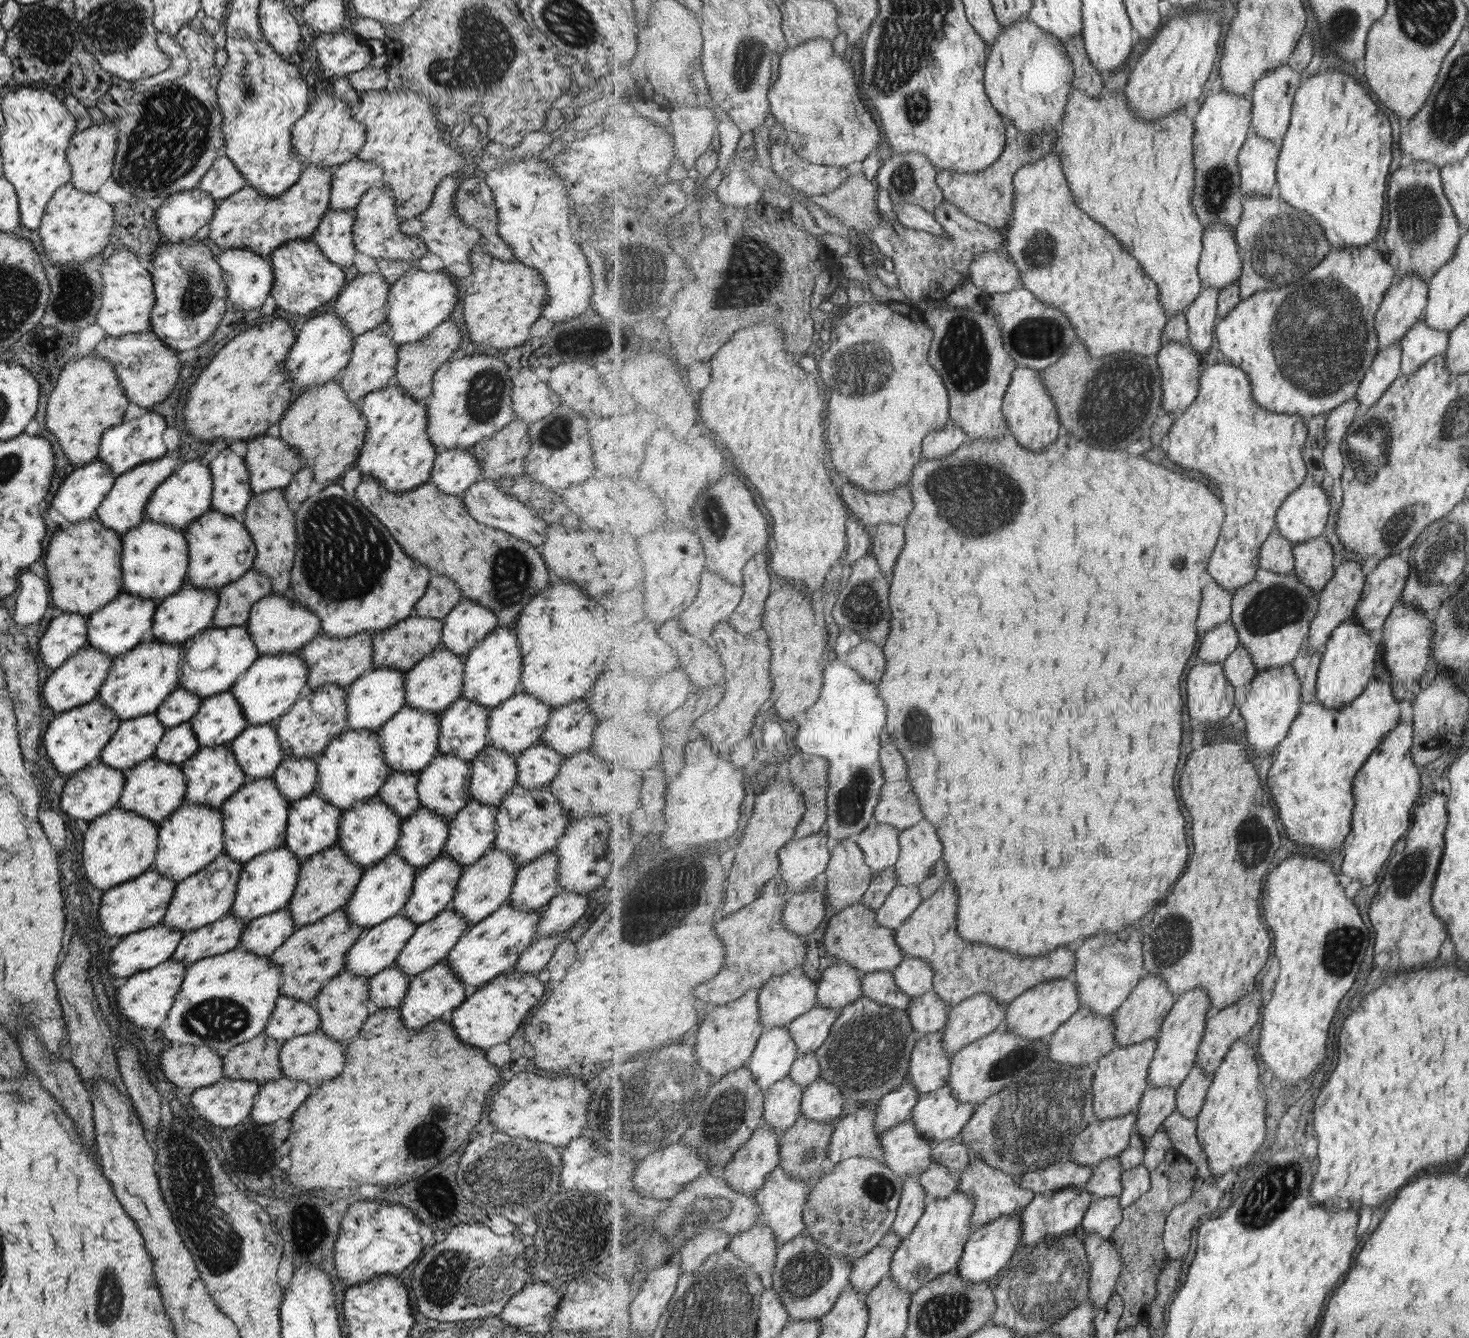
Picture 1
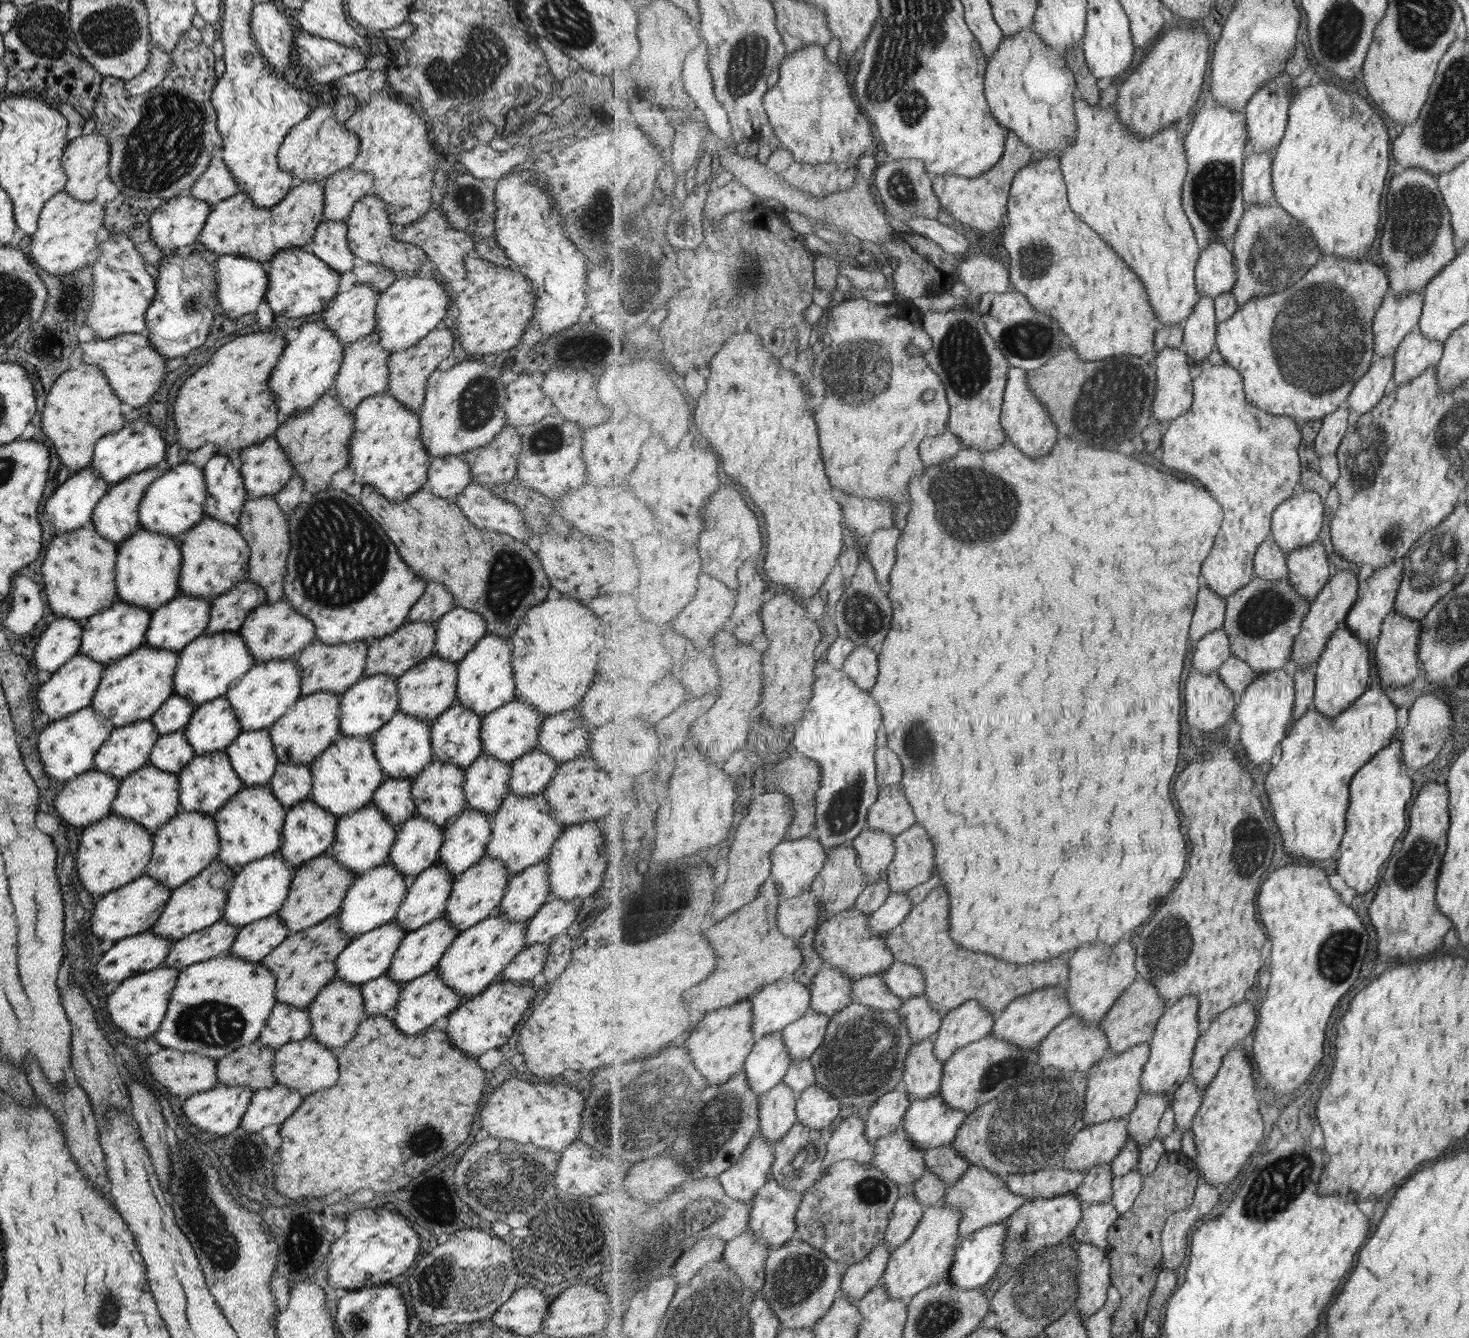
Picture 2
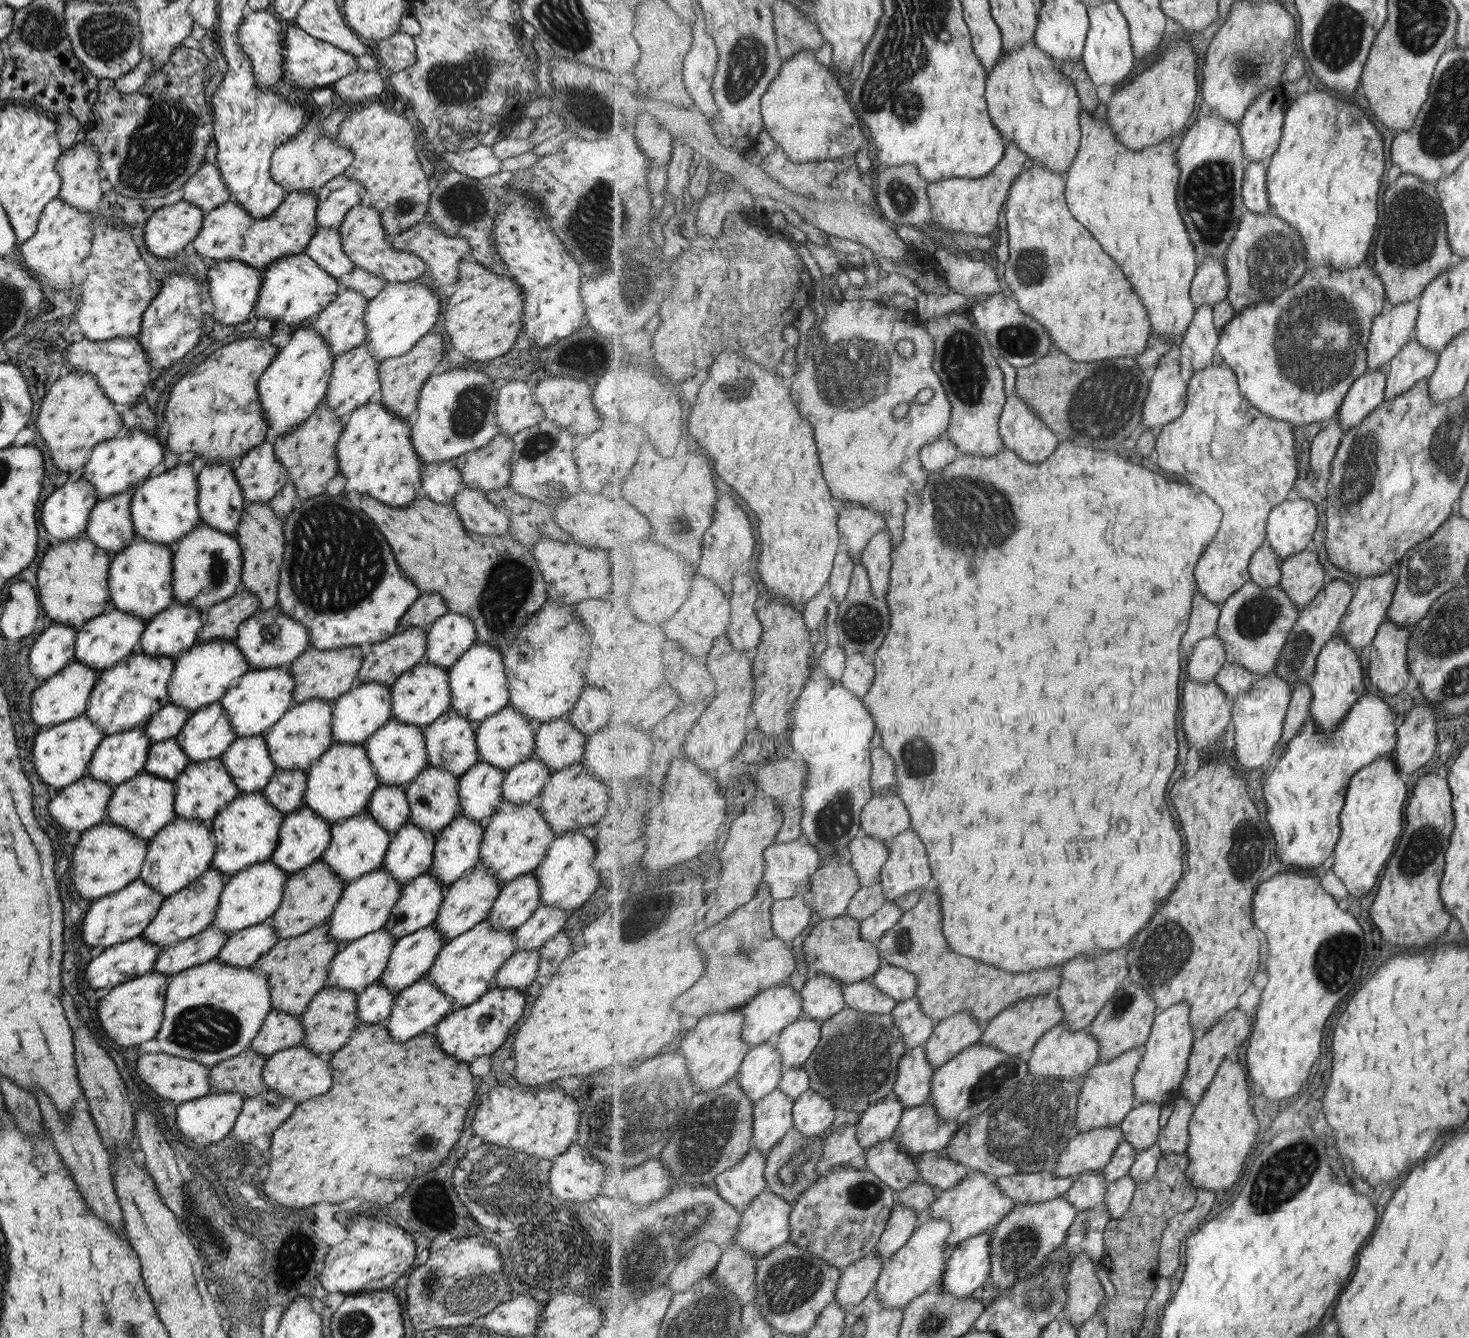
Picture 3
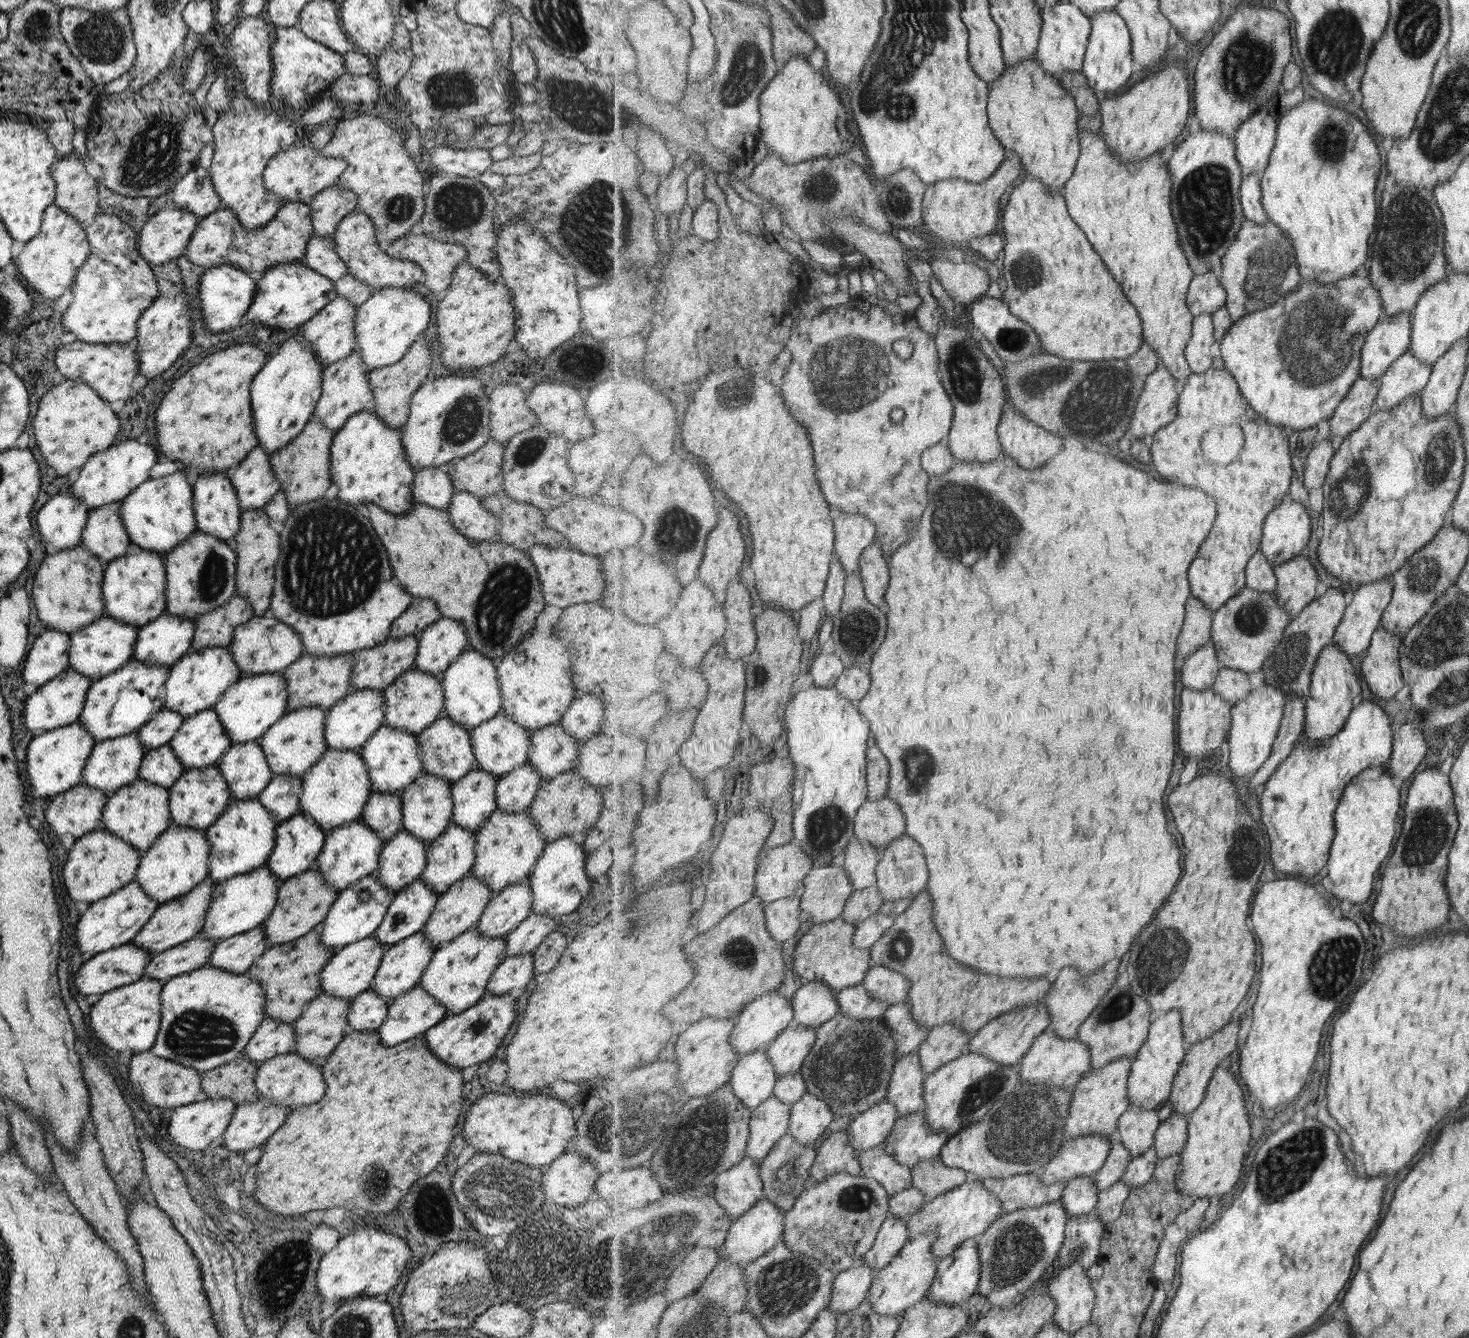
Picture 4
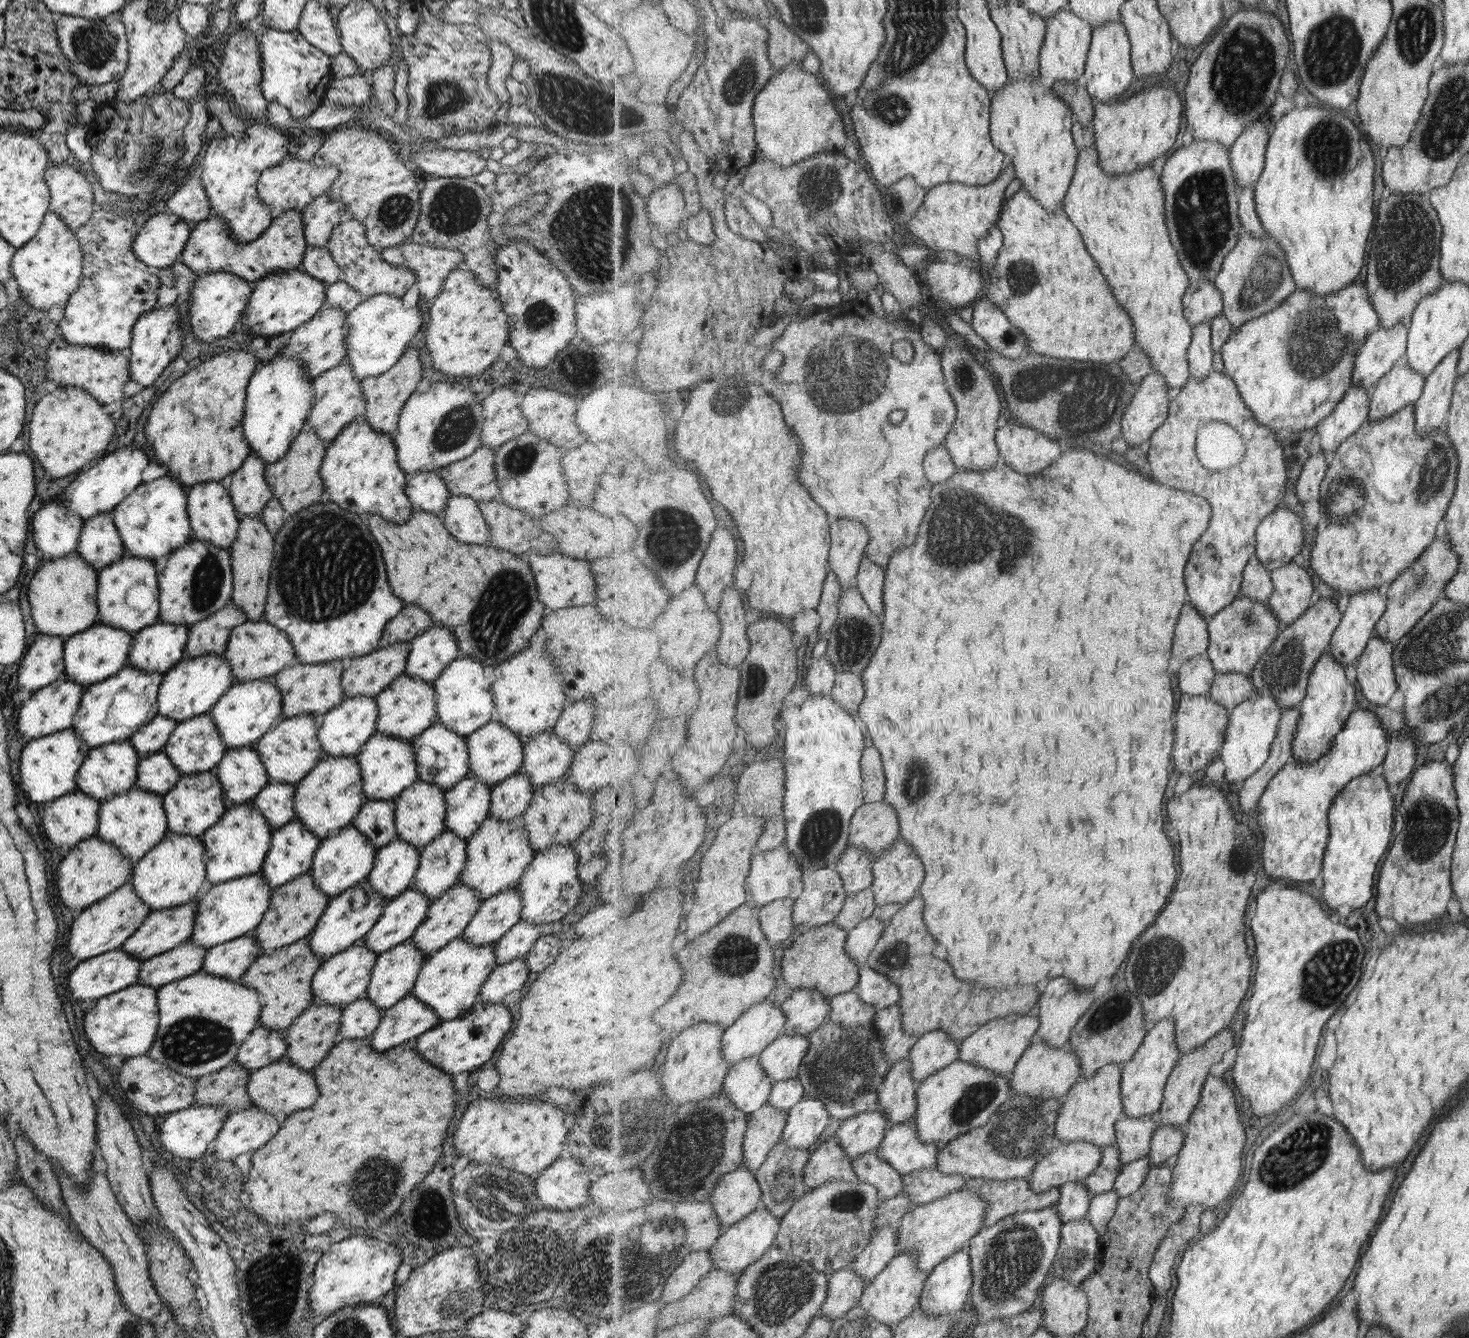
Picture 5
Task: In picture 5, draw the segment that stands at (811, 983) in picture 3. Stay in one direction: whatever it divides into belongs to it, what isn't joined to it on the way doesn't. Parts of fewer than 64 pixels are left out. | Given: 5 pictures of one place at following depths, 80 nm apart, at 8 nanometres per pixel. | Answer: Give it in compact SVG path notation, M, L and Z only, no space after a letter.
M797 989L783 1003L788 1021L787 1035L807 1035L817 1030L830 1019L832 1011L831 998L827 998L817 989Z

